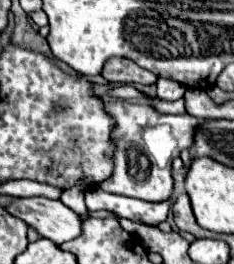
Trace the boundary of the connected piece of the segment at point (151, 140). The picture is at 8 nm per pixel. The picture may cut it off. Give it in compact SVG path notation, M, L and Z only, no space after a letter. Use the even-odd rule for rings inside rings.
M116 101L108 103L106 109L116 119L114 129L114 143L118 145L114 153L114 175L106 179L106 183L100 183L100 189L136 197L150 203L160 203L172 197L172 175L170 175L170 163L174 157L180 155L180 149L194 145L194 133L202 125L200 119L182 113L182 115L166 115L158 113L152 105L140 105L140 103L128 103L128 101ZM150 149L158 149L156 153Z

